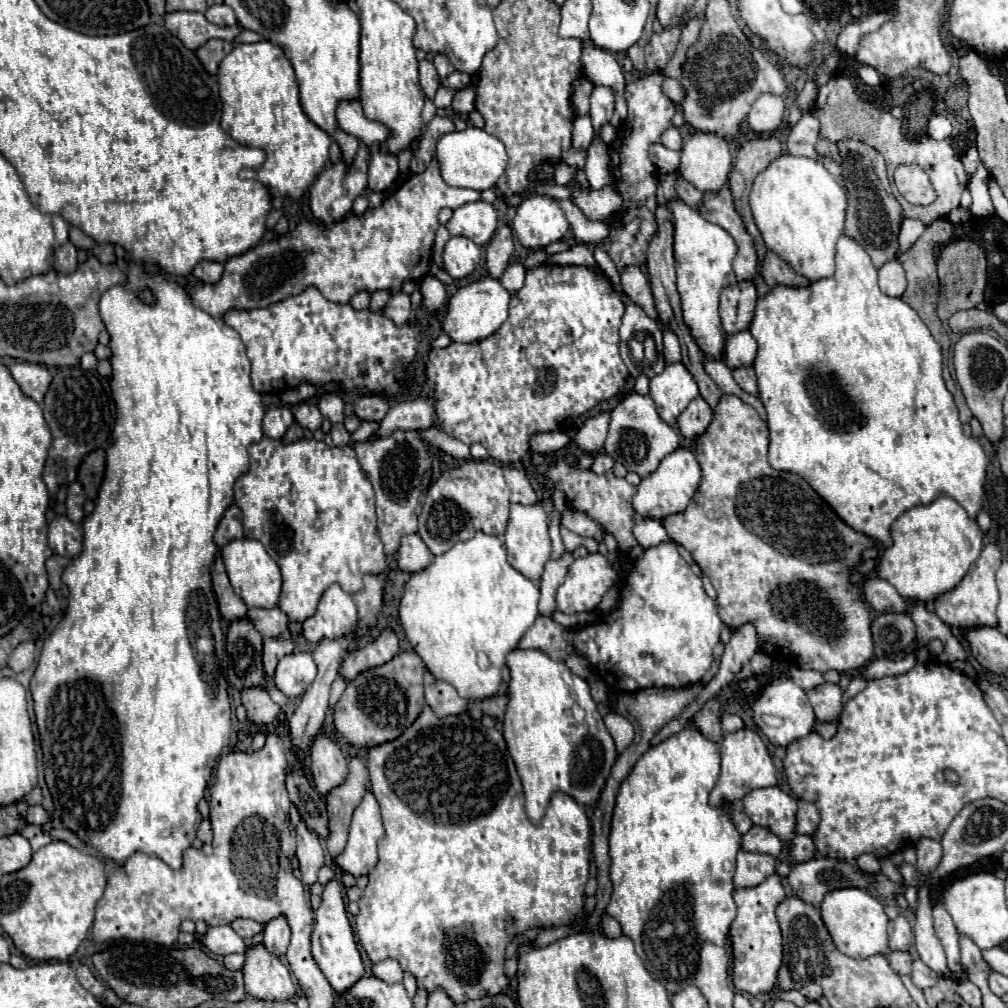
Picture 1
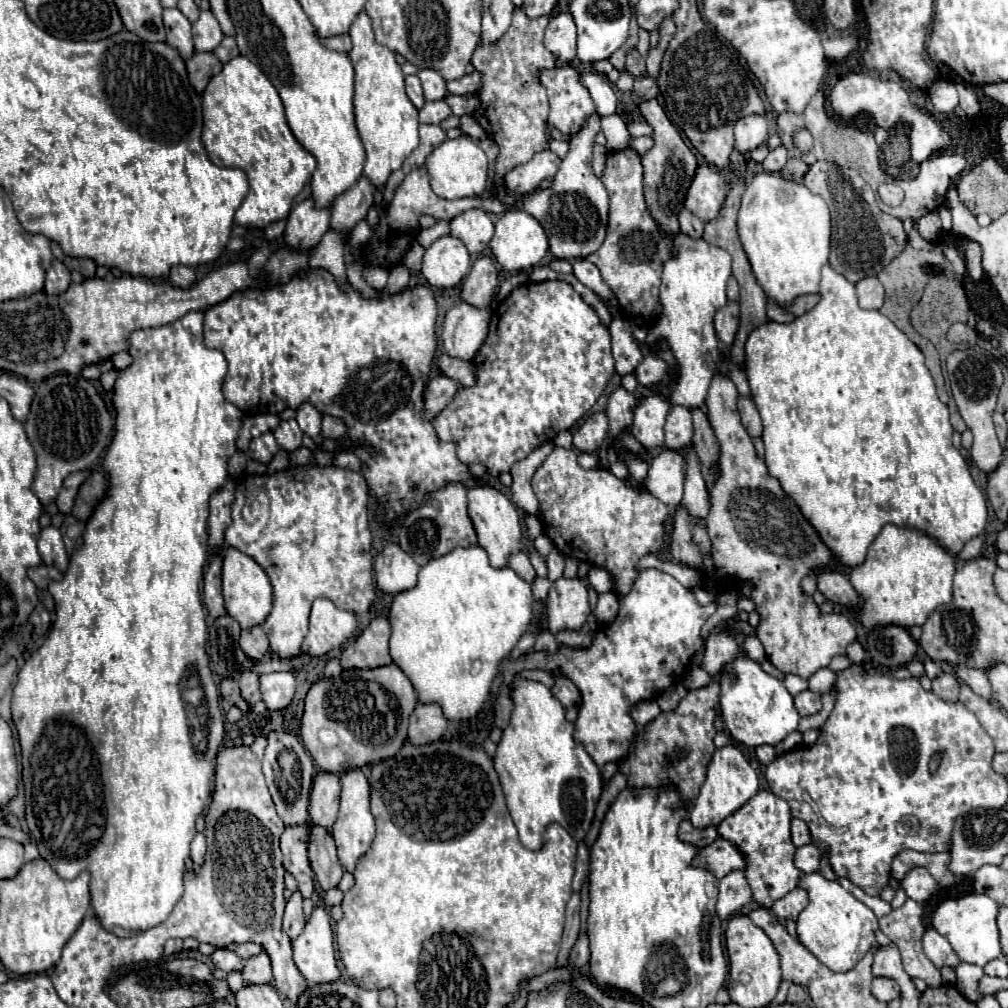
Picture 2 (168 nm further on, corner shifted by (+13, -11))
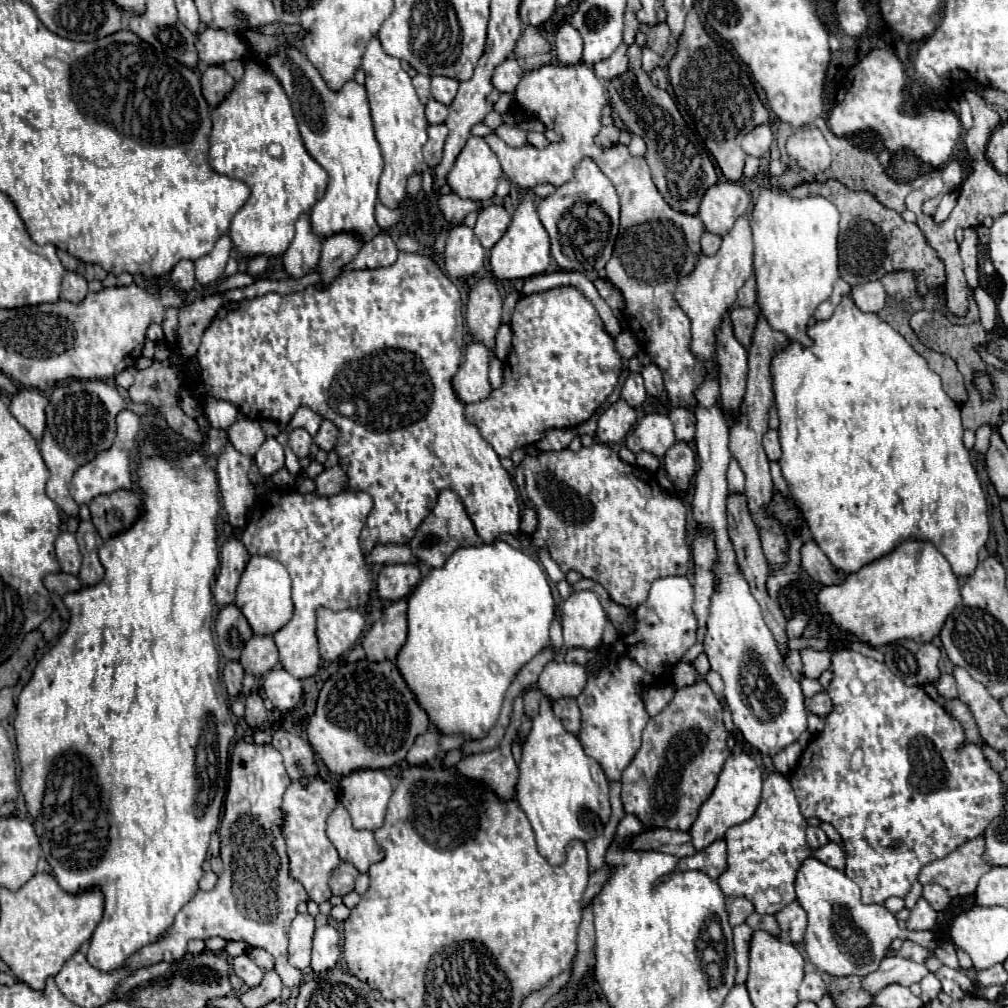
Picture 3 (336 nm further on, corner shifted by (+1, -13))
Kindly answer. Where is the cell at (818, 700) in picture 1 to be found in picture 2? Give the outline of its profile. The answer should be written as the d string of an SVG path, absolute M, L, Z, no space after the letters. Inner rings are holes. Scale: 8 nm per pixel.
M803 691L795 695L795 709L801 717L809 717L821 711L821 695L815 691Z

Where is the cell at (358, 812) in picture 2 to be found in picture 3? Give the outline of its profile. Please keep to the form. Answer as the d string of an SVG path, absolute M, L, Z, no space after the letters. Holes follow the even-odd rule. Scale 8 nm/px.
M381 769L353 771L339 783L339 801L349 811L355 829L377 831L383 825L391 793L391 781Z

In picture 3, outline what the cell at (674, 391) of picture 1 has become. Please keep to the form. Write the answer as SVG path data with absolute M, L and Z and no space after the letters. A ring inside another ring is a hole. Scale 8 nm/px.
M665 413L645 415L625 439L625 445L633 453L647 451L655 457L663 457L673 443L673 423Z

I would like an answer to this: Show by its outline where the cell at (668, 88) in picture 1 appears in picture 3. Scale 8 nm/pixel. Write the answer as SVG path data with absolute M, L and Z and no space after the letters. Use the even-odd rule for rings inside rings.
M663 67L653 69L653 73L651 73L651 81L653 81L655 87L661 87L661 89L667 89L667 87L669 87L669 75L667 75L667 71L665 71Z

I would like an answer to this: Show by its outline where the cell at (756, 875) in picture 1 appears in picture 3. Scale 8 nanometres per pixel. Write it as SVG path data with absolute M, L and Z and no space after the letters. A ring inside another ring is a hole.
M729 897L727 899L727 913L731 927L745 923L747 915L753 913L753 905L745 897Z

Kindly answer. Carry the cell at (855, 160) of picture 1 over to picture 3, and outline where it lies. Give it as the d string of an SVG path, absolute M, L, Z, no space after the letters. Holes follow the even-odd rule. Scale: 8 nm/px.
M829 179L825 183L803 183L789 191L791 197L821 195L837 207L841 213L839 229L839 273L849 285L861 285L875 281L891 271L911 271L917 277L917 293L923 297L937 287L945 287L945 267L937 251L927 243L925 235L915 223L901 219L897 211L885 209L871 193L851 191L843 183Z

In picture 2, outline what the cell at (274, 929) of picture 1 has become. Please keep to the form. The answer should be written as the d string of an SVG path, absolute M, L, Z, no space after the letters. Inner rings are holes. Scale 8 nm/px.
M265 951L257 953L253 959L245 961L243 967L243 981L245 985L249 983L271 983L273 973L271 973L271 959L269 955L265 955Z

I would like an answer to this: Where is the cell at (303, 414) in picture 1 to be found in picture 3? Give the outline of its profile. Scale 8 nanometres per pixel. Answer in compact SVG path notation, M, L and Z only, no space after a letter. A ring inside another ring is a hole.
M293 429L293 431L289 433L287 443L289 443L291 451L293 451L299 459L303 459L303 457L309 455L309 449L311 449L311 445L313 445L313 439L311 439L311 435L309 435L305 429Z

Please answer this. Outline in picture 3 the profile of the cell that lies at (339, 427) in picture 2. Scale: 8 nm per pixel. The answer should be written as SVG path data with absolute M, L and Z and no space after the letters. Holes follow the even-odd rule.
M323 421L317 435L313 437L313 443L323 451L331 451L335 447L335 441L337 441L337 427L331 421Z

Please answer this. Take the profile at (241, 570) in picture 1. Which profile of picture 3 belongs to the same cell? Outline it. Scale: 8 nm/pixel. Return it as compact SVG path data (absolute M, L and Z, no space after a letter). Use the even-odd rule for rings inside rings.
M253 555L241 575L237 587L235 605L247 617L253 635L273 635L277 633L293 615L293 601L291 601L291 577L287 569L271 557Z

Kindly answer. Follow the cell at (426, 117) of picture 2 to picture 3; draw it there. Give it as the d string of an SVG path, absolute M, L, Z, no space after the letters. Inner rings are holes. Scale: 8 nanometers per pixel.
M431 99L431 101L425 105L425 115L427 115L427 121L429 121L431 125L443 123L443 121L447 119L447 115L449 115L449 107L437 103L435 99Z

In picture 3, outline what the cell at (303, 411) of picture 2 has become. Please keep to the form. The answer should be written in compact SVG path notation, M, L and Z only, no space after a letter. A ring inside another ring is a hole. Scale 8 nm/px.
M309 407L297 409L297 413L295 413L293 419L291 419L291 427L293 427L293 429L303 427L303 429L307 429L311 435L317 433L319 425L321 425L321 417L319 417L313 409L309 409Z

